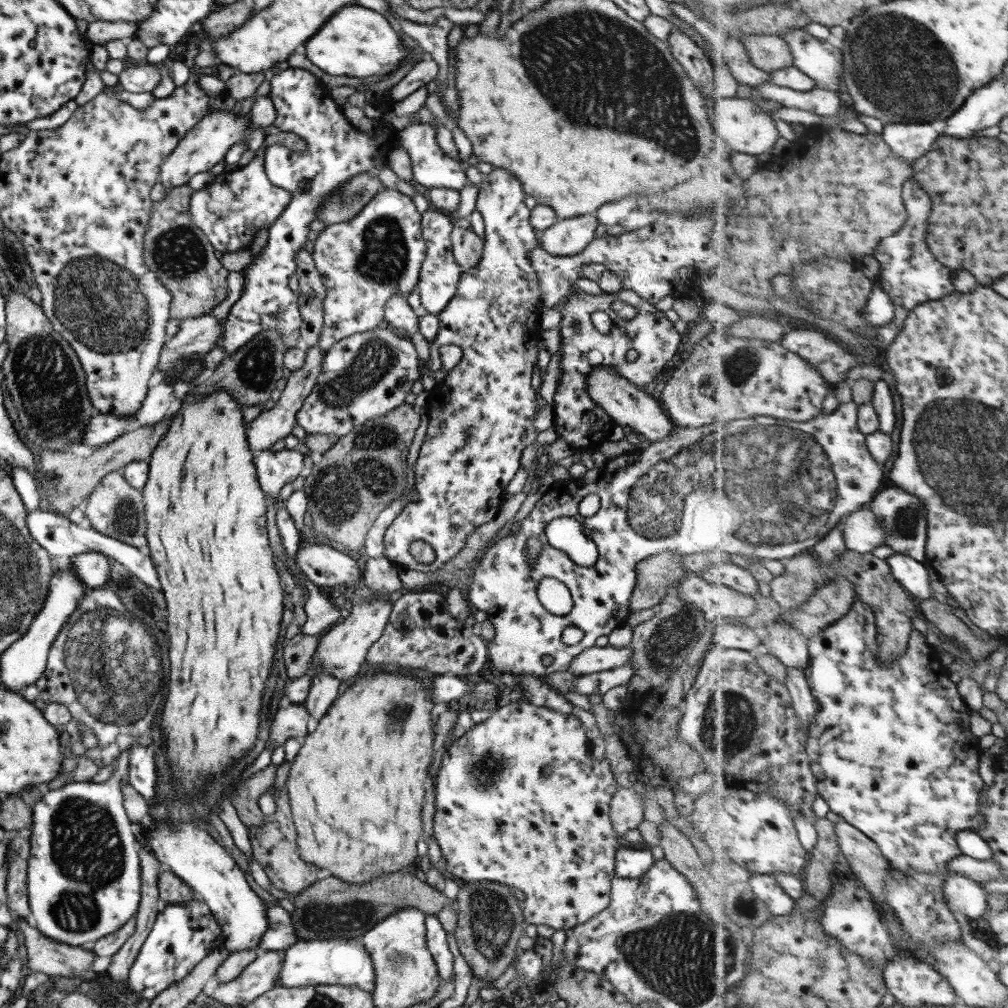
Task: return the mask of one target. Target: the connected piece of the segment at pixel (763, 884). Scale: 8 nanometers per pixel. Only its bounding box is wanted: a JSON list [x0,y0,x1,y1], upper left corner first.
[744,875,796,916]

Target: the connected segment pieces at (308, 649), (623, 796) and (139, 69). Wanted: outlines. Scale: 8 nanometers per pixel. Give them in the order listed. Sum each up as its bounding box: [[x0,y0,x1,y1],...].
[[283,634,318,678],[610,788,643,837],[117,63,161,92]]

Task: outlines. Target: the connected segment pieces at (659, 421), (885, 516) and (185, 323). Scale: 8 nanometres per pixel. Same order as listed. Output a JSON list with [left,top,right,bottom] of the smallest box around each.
[[585,367,675,443],[871,486,929,562],[157,312,224,372]]

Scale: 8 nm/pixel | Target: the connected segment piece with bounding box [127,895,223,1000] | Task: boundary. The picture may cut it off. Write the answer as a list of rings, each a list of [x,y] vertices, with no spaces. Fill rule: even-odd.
[[[194,895],[185,903],[163,904],[129,967],[127,986],[135,996],[151,1000],[159,991],[185,978],[202,958],[222,944],[219,925],[200,898]]]

